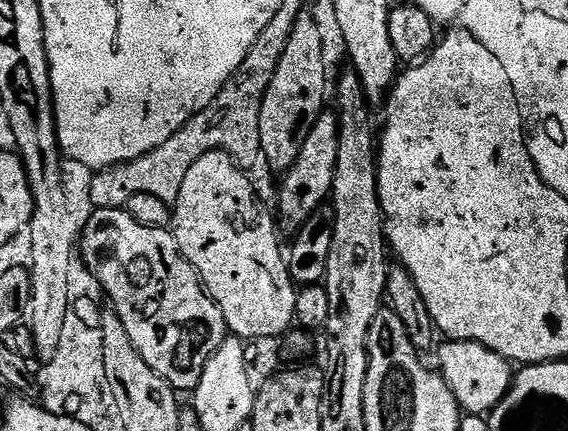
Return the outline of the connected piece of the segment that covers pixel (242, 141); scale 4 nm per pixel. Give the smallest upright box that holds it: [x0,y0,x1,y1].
[89,16,296,208]

